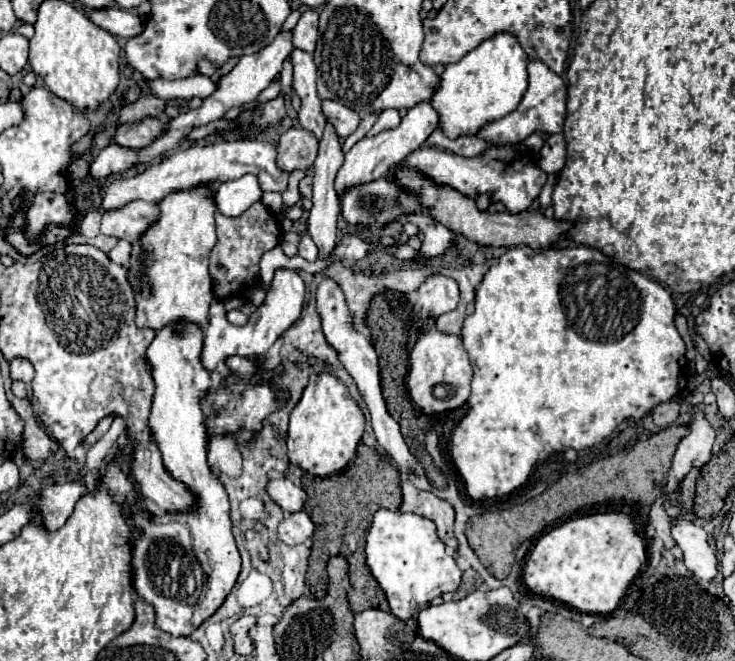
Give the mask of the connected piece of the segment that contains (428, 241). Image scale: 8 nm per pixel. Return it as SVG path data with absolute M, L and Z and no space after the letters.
M408 213L406 221L418 225L420 231L424 233L422 247L418 249L418 257L422 257L422 259L442 255L450 247L450 243L454 241L454 237L456 237L454 231L450 231L442 223L434 221L428 213Z

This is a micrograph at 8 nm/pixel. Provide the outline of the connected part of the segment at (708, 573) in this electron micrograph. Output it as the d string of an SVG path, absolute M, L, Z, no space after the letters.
M674 519L672 537L684 553L686 567L700 579L714 579L718 575L718 559L708 543L706 531L690 519Z

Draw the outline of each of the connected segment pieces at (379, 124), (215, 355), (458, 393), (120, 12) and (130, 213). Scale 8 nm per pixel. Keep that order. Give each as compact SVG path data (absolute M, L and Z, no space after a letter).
M384 109L380 115L378 115L378 119L376 119L376 123L374 123L374 127L370 129L370 137L374 137L374 135L378 135L380 131L386 131L386 129L394 129L394 127L398 127L400 125L400 113L396 111L396 109Z
M276 269L274 279L266 291L266 299L260 307L254 309L250 315L250 321L246 327L234 327L228 323L228 319L222 315L220 309L216 309L216 299L210 305L210 323L206 327L206 339L204 339L204 351L202 351L202 363L208 371L218 371L224 379L230 377L230 371L226 367L226 357L240 355L250 359L260 359L268 353L272 343L292 325L298 321L302 313L304 303L304 281L298 275L298 271L292 269Z
M436 329L424 333L410 353L408 391L412 401L424 413L442 413L462 407L470 397L472 365L468 361L464 343L458 335L446 335Z
M106 7L106 9L98 9L98 11L90 11L88 17L96 27L100 27L112 35L124 37L124 39L136 37L144 31L144 21L138 15L124 11L124 9Z
M130 201L128 205L124 205L124 209L110 209L108 213L102 213L100 231L104 235L134 243L158 219L158 215L160 209L156 203Z

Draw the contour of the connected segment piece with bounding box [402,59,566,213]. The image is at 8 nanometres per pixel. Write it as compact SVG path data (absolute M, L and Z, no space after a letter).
M532 59L528 63L528 73L530 73L530 85L520 101L518 109L508 113L506 117L488 123L478 137L486 139L492 143L490 149L486 149L478 157L462 157L456 153L446 153L436 147L420 147L412 151L402 165L404 167L414 167L420 169L424 175L434 179L440 185L450 185L458 189L460 193L468 197L476 197L480 193L490 191L492 201L502 201L510 213L520 213L532 205L532 201L538 197L540 189L546 183L546 173L532 163L530 157L520 155L516 151L516 143L532 135L536 129L560 129L564 127L564 117L566 117L566 83L560 75L552 73L542 61Z

